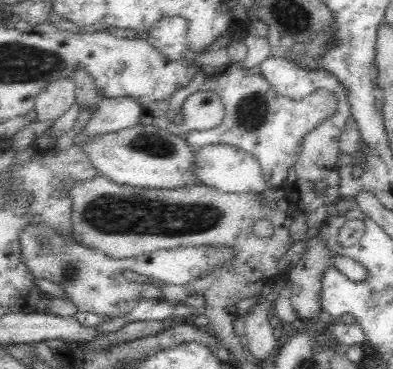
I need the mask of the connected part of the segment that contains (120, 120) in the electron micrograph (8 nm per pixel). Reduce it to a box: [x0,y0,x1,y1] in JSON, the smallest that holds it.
[82,95,145,137]

